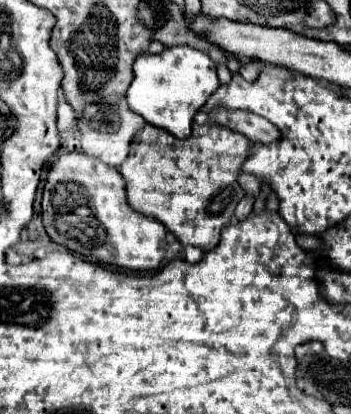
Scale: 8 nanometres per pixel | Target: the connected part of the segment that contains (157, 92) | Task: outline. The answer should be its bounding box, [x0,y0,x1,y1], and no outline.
[128,47,218,139]

